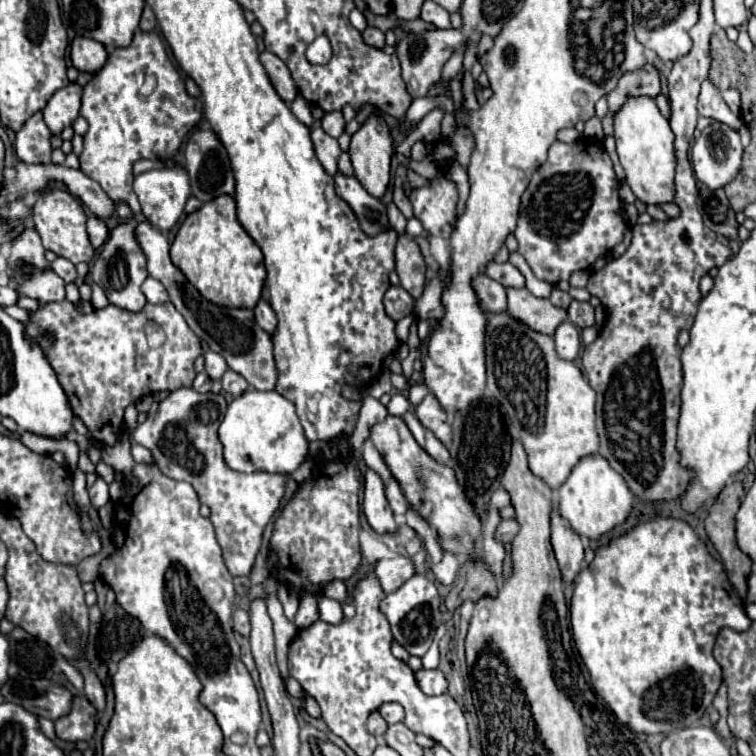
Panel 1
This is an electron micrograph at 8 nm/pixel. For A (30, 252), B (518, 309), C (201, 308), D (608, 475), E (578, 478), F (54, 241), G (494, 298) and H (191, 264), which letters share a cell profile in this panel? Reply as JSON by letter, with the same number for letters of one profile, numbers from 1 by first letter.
{"A":1,"B":2,"C":3,"D":4,"E":4,"F":5,"G":6,"H":7}

